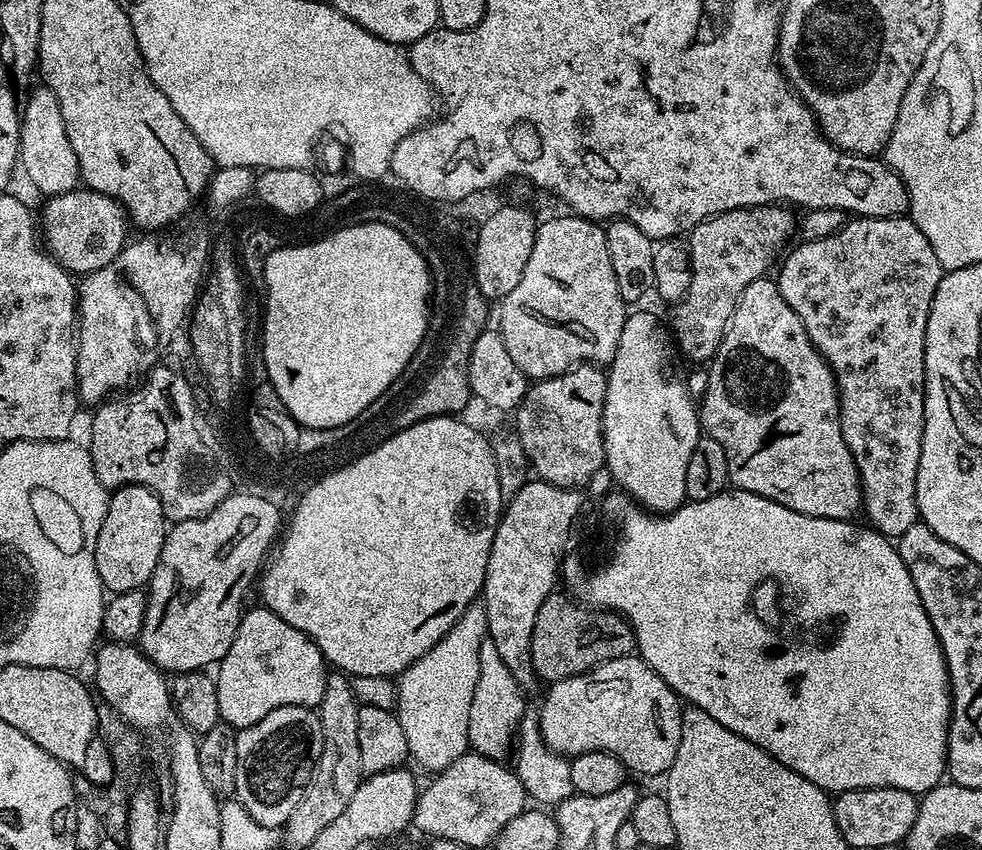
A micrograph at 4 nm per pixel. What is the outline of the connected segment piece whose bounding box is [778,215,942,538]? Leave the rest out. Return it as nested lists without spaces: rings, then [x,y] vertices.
[[[907,215],[903,216],[861,216],[859,218],[849,219],[842,226],[842,230],[838,230],[834,234],[830,234],[830,238],[822,238],[821,240],[806,240],[797,243],[797,248],[792,253],[789,251],[783,257],[782,263],[779,265],[780,276],[778,275],[778,283],[780,285],[780,293],[782,298],[786,300],[790,306],[790,310],[794,310],[794,314],[798,314],[798,318],[802,320],[802,326],[806,328],[806,334],[810,338],[810,342],[824,356],[824,360],[832,368],[832,373],[836,376],[836,386],[840,390],[840,425],[842,426],[842,438],[846,440],[846,446],[850,448],[850,454],[856,463],[856,469],[860,475],[860,486],[864,489],[864,498],[862,501],[862,512],[866,517],[867,523],[875,528],[877,532],[889,538],[898,538],[902,534],[906,534],[906,530],[910,530],[910,526],[917,523],[918,513],[916,510],[916,475],[918,474],[918,458],[922,454],[922,430],[924,429],[924,347],[926,346],[926,322],[930,318],[930,306],[934,302],[934,294],[938,290],[938,282],[942,275],[942,269],[938,258],[934,258],[934,250],[930,246],[930,242],[926,242],[926,234],[922,234],[922,230],[918,230],[918,226]]]

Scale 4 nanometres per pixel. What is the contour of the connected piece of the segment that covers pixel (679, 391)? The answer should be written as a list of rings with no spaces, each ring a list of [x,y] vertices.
[[[629,311],[624,320],[618,350],[606,372],[608,385],[602,410],[604,462],[606,472],[641,509],[667,514],[685,503],[686,466],[702,429],[697,405],[685,384],[685,373],[680,373],[676,365],[665,321],[663,324],[652,312],[635,311]]]

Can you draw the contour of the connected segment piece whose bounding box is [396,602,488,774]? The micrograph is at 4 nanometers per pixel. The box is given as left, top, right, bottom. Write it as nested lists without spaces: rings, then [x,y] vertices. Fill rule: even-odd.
[[[477,602],[470,605],[466,610],[463,611],[462,618],[458,620],[451,627],[443,638],[432,647],[427,654],[423,655],[422,658],[416,659],[406,671],[400,673],[396,686],[397,693],[397,707],[396,713],[399,718],[399,726],[402,728],[402,732],[406,737],[406,744],[409,752],[409,757],[414,761],[416,760],[420,765],[430,770],[429,773],[435,774],[445,769],[451,762],[457,760],[458,757],[464,755],[470,748],[469,742],[469,720],[470,720],[470,705],[471,699],[474,698],[475,687],[478,684],[479,675],[479,655],[481,653],[482,642],[487,639],[488,634],[488,623],[486,622],[486,612],[483,603]]]

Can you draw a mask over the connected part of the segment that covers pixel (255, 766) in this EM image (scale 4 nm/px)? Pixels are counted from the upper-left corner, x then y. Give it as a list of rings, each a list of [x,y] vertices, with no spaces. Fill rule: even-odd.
[[[291,704],[270,710],[266,718],[237,731],[235,799],[250,810],[254,822],[280,828],[294,814],[298,802],[302,802],[302,794],[321,754],[322,726],[313,709]]]

